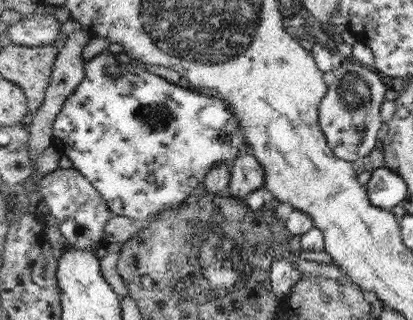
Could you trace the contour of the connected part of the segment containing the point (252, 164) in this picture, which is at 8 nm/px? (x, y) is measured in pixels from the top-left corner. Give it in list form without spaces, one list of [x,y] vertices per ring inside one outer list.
[[[239,154],[235,162],[229,166],[230,181],[227,194],[240,201],[245,201],[246,196],[266,184],[266,172],[262,164],[252,154]]]

